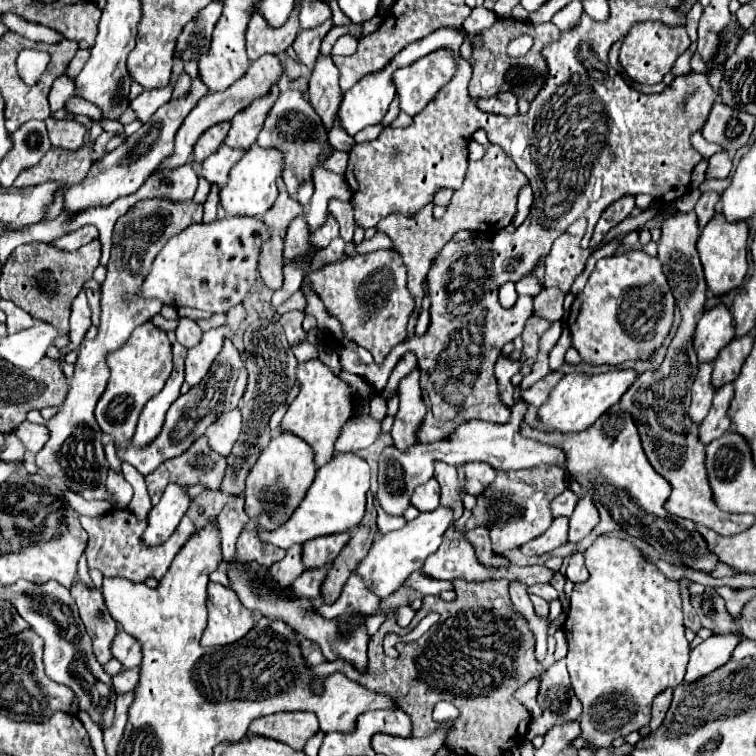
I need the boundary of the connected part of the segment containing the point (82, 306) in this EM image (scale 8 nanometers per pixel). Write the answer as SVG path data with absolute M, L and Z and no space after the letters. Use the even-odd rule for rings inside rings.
M84 290L76 296L76 300L72 302L72 314L70 314L70 344L60 348L60 354L66 356L68 352L76 350L78 344L82 342L86 330L90 328L90 308L88 308L88 302L86 302L86 294Z

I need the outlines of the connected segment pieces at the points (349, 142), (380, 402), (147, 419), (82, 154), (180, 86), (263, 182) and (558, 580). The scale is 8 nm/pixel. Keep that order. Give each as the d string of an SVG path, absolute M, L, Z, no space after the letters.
M337 115L334 126L328 133L328 140L336 150L350 152L356 142L354 137L350 136L344 129L340 128L339 121Z
M374 396L372 400L370 400L370 416L374 418L374 420L378 420L378 422L382 422L382 418L386 416L386 400L382 398L382 396Z
M174 342L172 344L172 362L174 362L172 374L168 376L162 392L144 406L144 412L140 414L140 420L136 426L136 432L130 440L134 446L146 448L150 444L150 440L154 440L160 434L168 408L180 396L180 386L184 382L184 358L186 358L184 346Z
M88 138L78 152L70 152L64 148L50 148L48 154L36 166L20 172L13 185L36 186L48 180L58 180L64 186L78 184L92 164L90 154L92 150L88 148Z
M182 72L182 76L176 80L176 86L174 86L174 94L172 94L172 98L180 98L180 96L184 96L184 94L188 92L190 84L192 84L192 78L190 78L186 72Z
M252 146L230 170L228 182L220 188L218 198L228 216L264 216L278 196L276 180L282 172L282 156L272 148Z
M560 571L556 572L553 576L553 578L550 581L550 584L556 588L556 590L559 592L559 598L563 601L565 604L565 614L569 612L569 606L570 601L565 597L564 594L564 584L566 582L566 577L560 573Z

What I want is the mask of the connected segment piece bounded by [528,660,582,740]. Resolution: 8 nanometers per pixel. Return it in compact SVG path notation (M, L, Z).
M566 660L554 662L544 672L544 678L540 678L538 704L544 714L532 720L528 728L528 740L532 740L534 736L544 736L552 726L572 722L580 716L582 704L576 694L572 694Z

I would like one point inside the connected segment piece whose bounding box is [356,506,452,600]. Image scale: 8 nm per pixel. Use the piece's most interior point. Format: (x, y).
(394, 556)

